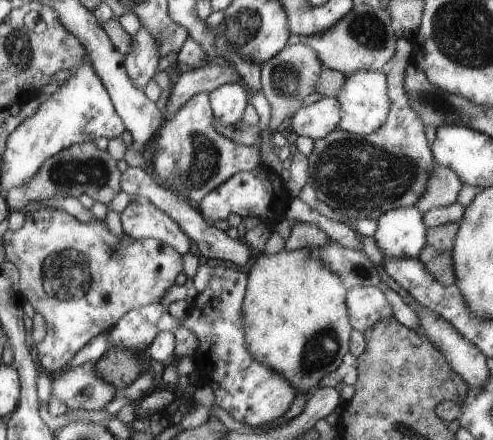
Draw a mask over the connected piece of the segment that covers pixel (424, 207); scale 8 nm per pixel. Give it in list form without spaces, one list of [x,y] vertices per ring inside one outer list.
[[[435,164],[435,171],[428,180],[427,191],[414,208],[424,214],[432,208],[448,206],[456,201],[462,186],[462,181],[454,171],[446,166]]]

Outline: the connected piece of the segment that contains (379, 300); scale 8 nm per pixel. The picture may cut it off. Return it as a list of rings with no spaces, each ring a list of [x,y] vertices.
[[[358,286],[348,290],[348,312],[358,332],[363,333],[380,318],[392,315],[392,308],[386,299],[387,296],[378,287]]]

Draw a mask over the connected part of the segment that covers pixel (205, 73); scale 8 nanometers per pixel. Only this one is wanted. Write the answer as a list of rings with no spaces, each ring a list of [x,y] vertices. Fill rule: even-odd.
[[[211,62],[204,68],[193,68],[184,72],[170,90],[164,118],[170,119],[189,98],[199,93],[210,93],[226,83],[240,83],[240,75],[234,68],[218,66],[217,62]]]

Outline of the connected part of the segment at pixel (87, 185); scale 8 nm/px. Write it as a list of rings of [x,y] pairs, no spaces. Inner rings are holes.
[[[95,141],[74,144],[52,155],[24,186],[6,194],[11,210],[25,211],[30,202],[41,203],[58,196],[78,198],[82,194],[88,194],[94,201],[107,205],[121,191],[121,172],[116,163],[117,160],[108,151],[97,148]]]

